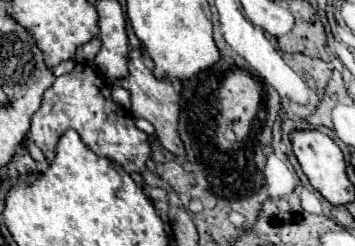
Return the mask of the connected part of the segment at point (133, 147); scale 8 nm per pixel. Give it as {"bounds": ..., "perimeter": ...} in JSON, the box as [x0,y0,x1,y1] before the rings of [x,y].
{"bounds":[30,64,150,172],"perimeter":[[[76,64],[74,68],[76,70],[56,78],[54,84],[44,92],[42,106],[30,122],[30,138],[44,152],[44,156],[52,160],[58,138],[72,128],[82,136],[92,152],[114,160],[126,172],[146,170],[146,160],[150,158],[148,134],[138,130],[134,126],[134,118],[112,100],[110,84],[98,74],[96,68],[88,64]]]}

